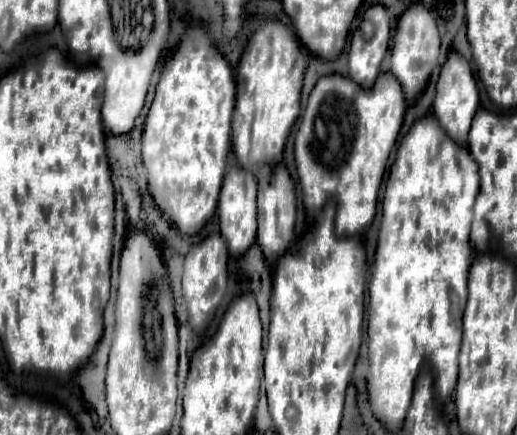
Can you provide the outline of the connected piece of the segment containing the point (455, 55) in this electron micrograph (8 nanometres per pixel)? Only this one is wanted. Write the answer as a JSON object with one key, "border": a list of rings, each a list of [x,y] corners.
{"border":[[[451,50],[447,62],[441,68],[439,80],[437,80],[433,114],[437,116],[437,120],[441,120],[441,128],[445,128],[445,132],[449,132],[449,136],[453,136],[453,140],[457,140],[457,144],[467,144],[469,126],[471,126],[477,106],[479,106],[479,90],[477,90],[477,82],[473,78],[471,66],[457,50]]]}

